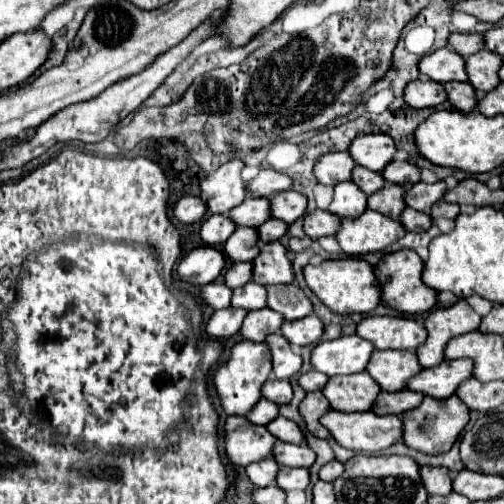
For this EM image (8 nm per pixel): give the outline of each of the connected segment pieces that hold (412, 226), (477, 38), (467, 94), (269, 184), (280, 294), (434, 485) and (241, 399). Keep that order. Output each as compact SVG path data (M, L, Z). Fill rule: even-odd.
M405 208L405 210L401 212L399 222L401 222L403 228L409 230L409 232L425 232L425 230L429 230L429 226L431 226L429 214L417 212L417 210L413 210L413 208Z
M451 34L447 38L447 42L463 58L467 58L467 56L471 56L471 54L485 48L485 42L483 42L481 34Z
M447 82L445 86L447 100L453 104L459 112L471 112L475 110L475 90L473 86L467 86L467 82Z
M273 168L261 170L257 174L257 178L247 182L247 190L255 198L271 198L273 194L289 190L289 188L291 188L291 178L287 174L273 170Z
M281 284L267 288L267 308L279 312L285 320L299 320L311 314L311 302L299 286Z
M421 466L419 468L423 486L427 494L439 494L445 496L451 492L451 476L447 468L435 468L435 466Z
M237 342L231 348L229 358L215 368L213 384L217 390L217 396L221 400L221 406L227 414L239 414L245 416L251 406L261 398L261 386L269 378L269 350L265 350L265 344L253 344L253 342Z

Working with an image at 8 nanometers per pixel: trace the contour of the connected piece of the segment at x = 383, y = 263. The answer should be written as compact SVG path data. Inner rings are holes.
M403 248L397 252L385 254L375 266L375 276L381 286L383 302L387 302L393 310L405 312L405 314L421 314L421 312L431 310L437 304L437 296L433 288L421 282L421 272L423 272L423 260L417 256L415 250Z

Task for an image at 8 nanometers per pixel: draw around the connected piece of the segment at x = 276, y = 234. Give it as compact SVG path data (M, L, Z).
M269 220L269 222L263 222L259 228L257 228L257 234L259 234L259 240L261 242L275 242L279 240L283 234L287 232L287 224L285 222L277 222L277 220Z

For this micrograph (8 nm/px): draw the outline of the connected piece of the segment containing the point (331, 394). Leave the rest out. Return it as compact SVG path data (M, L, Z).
M359 372L353 376L333 376L323 388L325 398L333 410L339 412L365 412L371 410L381 388L369 374Z

